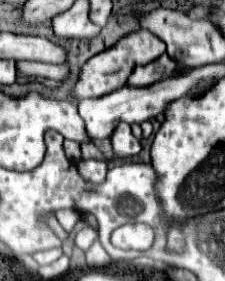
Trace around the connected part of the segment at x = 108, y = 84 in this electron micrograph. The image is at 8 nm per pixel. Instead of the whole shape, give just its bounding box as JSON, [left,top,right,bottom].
[74,29,166,99]

